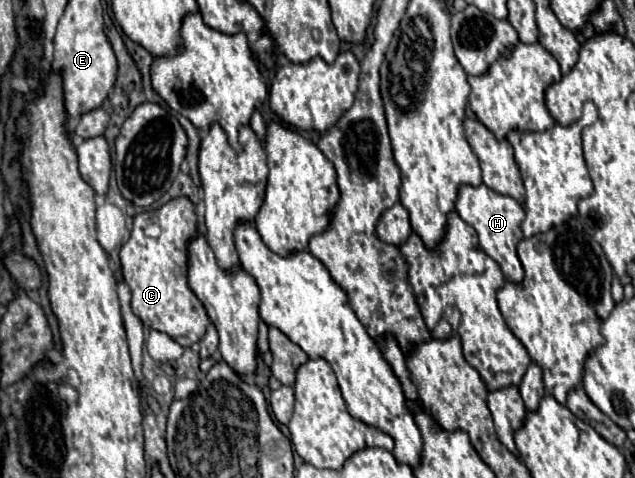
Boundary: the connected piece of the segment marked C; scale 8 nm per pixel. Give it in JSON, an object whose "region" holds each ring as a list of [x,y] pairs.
{"region":[[[187,197],[171,199],[159,209],[133,219],[129,241],[121,247],[123,279],[131,287],[131,309],[145,327],[167,333],[183,347],[199,343],[209,325],[203,303],[187,285],[187,241],[197,233],[195,207]]]}

